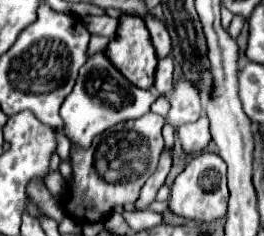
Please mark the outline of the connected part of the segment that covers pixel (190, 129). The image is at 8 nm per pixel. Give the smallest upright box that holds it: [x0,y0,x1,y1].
[177,117,211,153]

